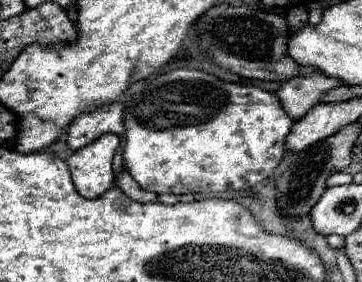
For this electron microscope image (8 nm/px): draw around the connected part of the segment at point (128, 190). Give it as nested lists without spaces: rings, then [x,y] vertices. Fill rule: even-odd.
[[[125,168],[117,174],[115,184],[117,184],[131,200],[137,200],[137,202],[155,202],[155,200],[157,200],[157,194],[151,194],[151,192],[145,192],[143,188],[139,188],[139,184],[135,184],[135,180],[131,180],[131,176],[127,176],[127,170],[125,170]]]

